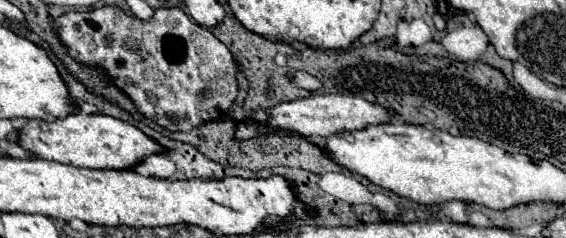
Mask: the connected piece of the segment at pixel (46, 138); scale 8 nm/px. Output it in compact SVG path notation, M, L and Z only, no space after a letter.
M70 114L54 122L30 120L30 124L22 128L20 146L44 160L54 160L80 168L114 168L114 170L132 170L148 156L160 154L164 150L162 144L146 136L136 126L106 114Z

